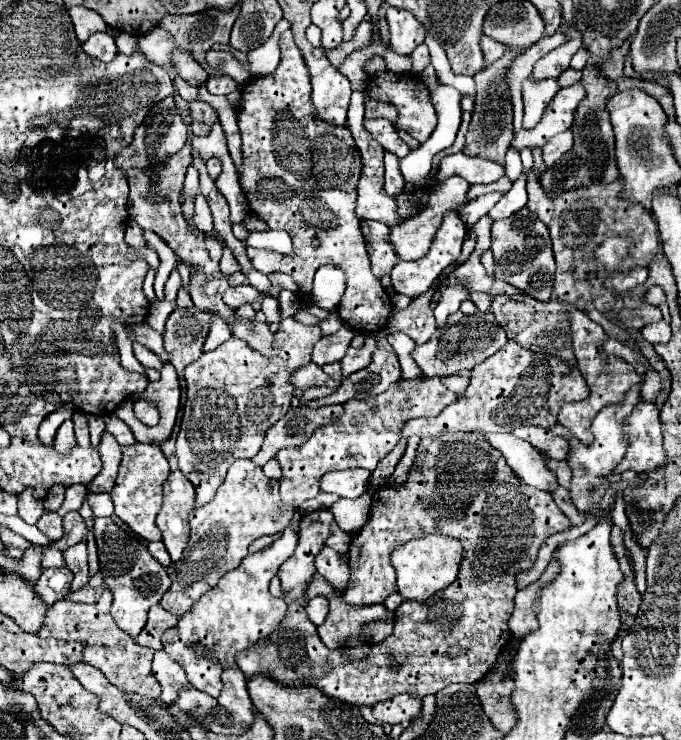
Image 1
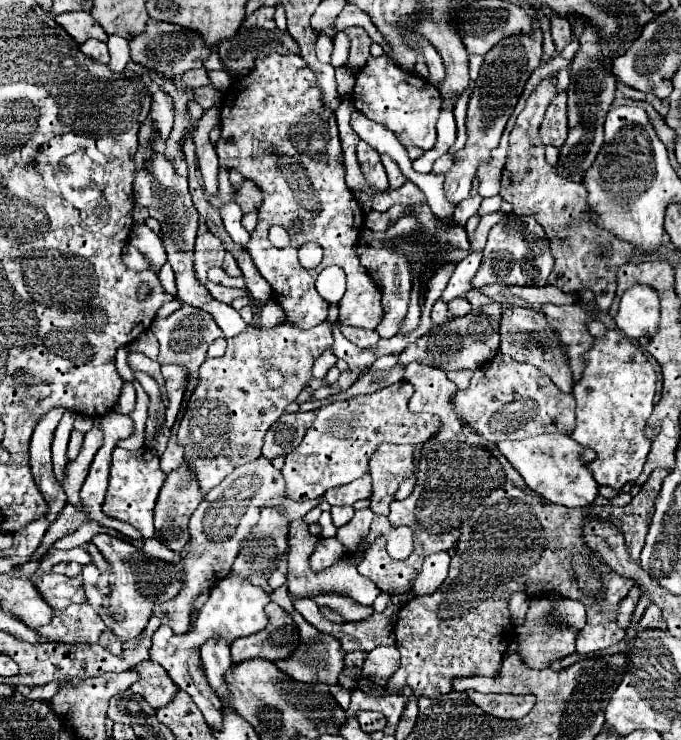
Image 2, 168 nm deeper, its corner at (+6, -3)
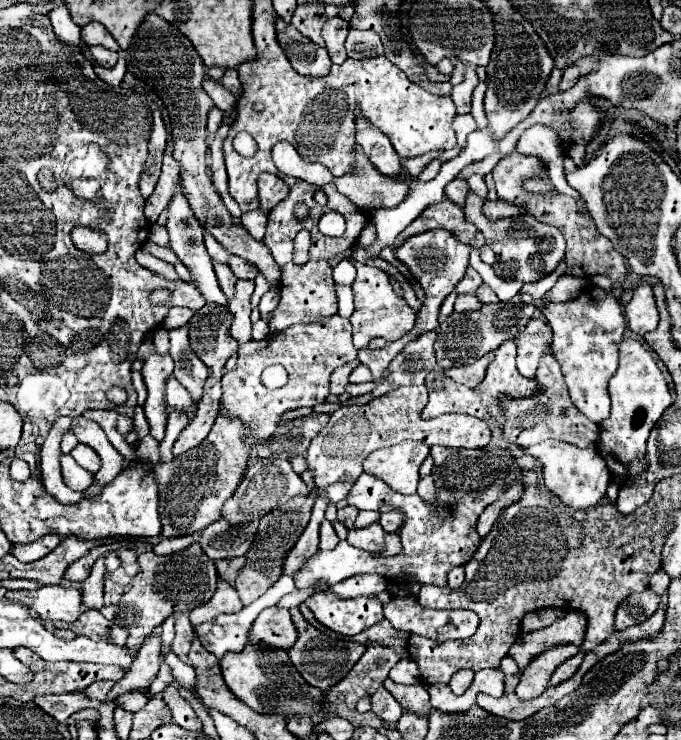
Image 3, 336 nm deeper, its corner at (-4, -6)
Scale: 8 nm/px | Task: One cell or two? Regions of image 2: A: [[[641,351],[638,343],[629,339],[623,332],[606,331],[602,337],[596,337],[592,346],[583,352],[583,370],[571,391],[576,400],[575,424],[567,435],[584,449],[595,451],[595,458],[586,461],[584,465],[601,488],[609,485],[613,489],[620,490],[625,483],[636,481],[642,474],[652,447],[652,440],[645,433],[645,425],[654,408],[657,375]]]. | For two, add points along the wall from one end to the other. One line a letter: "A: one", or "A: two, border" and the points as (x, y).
A: one

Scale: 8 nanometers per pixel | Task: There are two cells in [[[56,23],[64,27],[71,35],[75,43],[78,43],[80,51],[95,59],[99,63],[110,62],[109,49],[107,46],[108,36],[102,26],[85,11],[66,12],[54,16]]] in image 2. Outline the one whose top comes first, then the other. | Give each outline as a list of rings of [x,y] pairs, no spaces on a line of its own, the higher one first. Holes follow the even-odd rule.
[[[66,12],[54,16],[54,19],[58,25],[64,27],[64,30],[68,32],[68,35],[71,35],[75,43],[78,43],[78,46],[92,38],[102,42],[108,40],[109,35],[88,12]]]
[[[92,38],[82,43],[79,47],[80,51],[82,51],[86,57],[95,59],[99,63],[108,64],[108,62],[110,62],[107,42],[98,41],[98,39]]]

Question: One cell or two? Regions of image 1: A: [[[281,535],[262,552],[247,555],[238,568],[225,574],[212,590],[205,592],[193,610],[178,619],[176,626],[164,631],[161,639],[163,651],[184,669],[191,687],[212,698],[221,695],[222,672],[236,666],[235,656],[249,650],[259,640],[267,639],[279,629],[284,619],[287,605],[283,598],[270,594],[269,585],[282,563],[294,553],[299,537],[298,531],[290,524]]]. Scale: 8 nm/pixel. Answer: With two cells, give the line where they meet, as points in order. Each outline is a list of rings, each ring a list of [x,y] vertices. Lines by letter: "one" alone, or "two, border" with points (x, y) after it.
A: one

